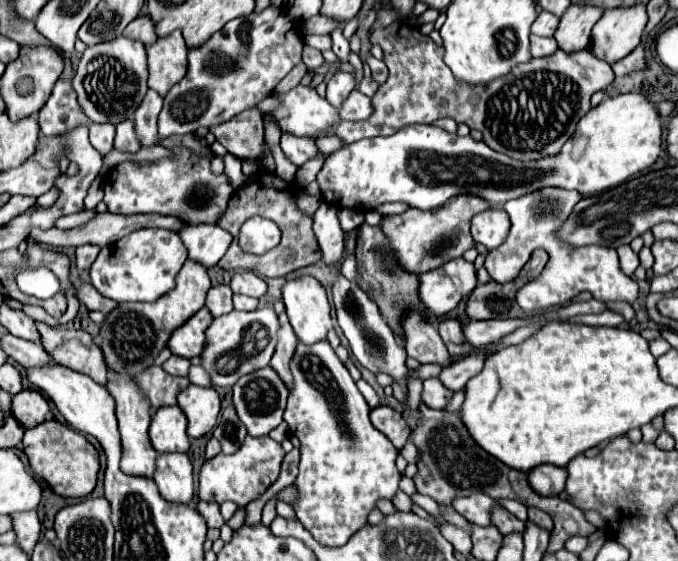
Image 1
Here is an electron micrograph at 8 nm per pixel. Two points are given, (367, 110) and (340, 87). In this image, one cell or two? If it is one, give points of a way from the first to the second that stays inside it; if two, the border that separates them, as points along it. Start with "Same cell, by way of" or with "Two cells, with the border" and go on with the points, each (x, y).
Two cells, with the border (339, 112), (341, 111), (343, 104), (346, 102), (346, 99), (349, 97), (349, 94), (351, 94), (351, 92), (356, 87)

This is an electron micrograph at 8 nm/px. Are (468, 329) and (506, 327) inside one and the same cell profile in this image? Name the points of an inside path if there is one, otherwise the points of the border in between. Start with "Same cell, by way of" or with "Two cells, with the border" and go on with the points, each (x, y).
Same cell, by way of (487, 333)

